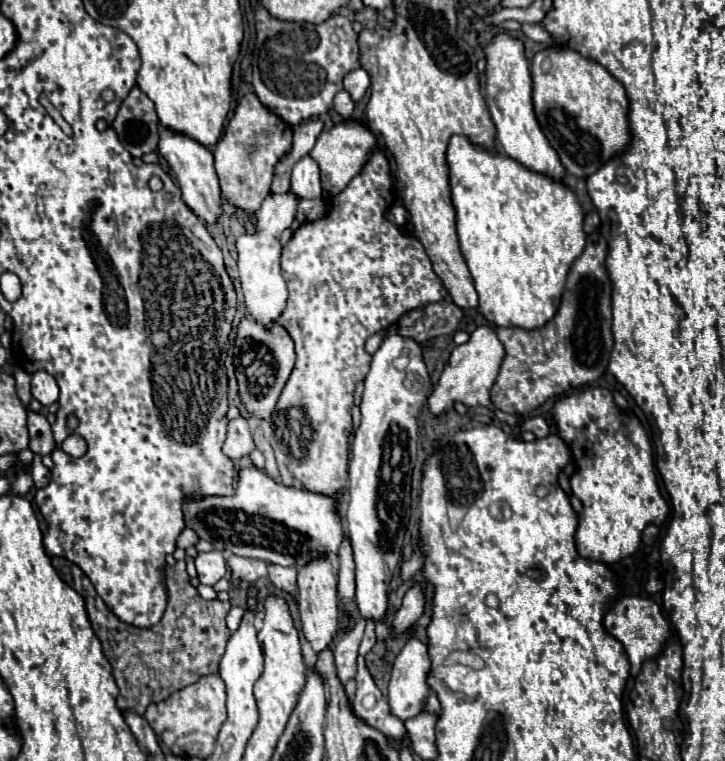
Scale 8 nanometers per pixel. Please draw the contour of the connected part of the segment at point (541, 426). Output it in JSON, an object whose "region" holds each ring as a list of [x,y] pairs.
{"region":[[[536,415],[536,417],[528,419],[528,421],[524,421],[518,429],[528,429],[528,431],[532,431],[538,439],[550,435],[550,425],[546,423],[546,419],[544,419],[542,415]]]}

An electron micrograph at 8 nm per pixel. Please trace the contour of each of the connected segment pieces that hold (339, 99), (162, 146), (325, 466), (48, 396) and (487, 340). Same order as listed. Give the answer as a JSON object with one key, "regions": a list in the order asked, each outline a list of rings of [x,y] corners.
{"regions":[[[[344,89],[334,97],[334,109],[344,117],[350,119],[352,117],[352,109],[354,109],[354,101],[350,97],[350,93],[346,93]]],[[[158,125],[158,131],[160,131],[158,153],[168,161],[168,165],[176,173],[176,177],[180,181],[184,203],[204,223],[216,223],[220,213],[222,213],[222,203],[220,203],[220,185],[218,185],[218,177],[216,177],[216,171],[214,171],[212,151],[208,147],[204,147],[202,143],[198,143],[196,139],[192,139],[192,137],[184,135],[184,133],[172,131],[172,129],[164,127],[164,125]]],[[[372,151],[366,165],[348,183],[348,187],[328,199],[324,217],[302,223],[282,251],[282,275],[290,295],[278,321],[294,341],[296,365],[272,413],[272,447],[282,483],[288,487],[310,489],[310,493],[322,493],[326,497],[334,497],[344,491],[348,481],[352,395],[356,383],[364,381],[372,361],[372,355],[364,349],[366,339],[400,319],[404,313],[438,303],[448,295],[440,277],[434,273],[422,243],[414,235],[402,233],[400,227],[386,219],[386,207],[394,203],[396,195],[388,161],[382,151]]],[[[36,371],[32,375],[32,397],[38,399],[42,405],[52,405],[58,399],[58,385],[52,375],[46,371]]],[[[480,325],[472,331],[470,339],[464,343],[464,345],[458,345],[452,355],[450,355],[450,361],[434,389],[434,393],[430,395],[428,399],[428,407],[430,407],[430,413],[432,415],[440,415],[448,409],[452,409],[452,403],[456,401],[462,401],[466,407],[472,407],[472,405],[484,405],[489,408],[499,421],[513,425],[516,423],[516,417],[512,414],[507,414],[494,407],[490,399],[490,390],[496,377],[498,377],[498,369],[504,361],[504,345],[500,343],[498,335],[496,335],[496,329],[490,327],[490,325]]]]}

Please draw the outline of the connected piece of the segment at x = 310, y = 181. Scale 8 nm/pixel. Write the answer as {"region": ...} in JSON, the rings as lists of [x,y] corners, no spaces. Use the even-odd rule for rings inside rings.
{"region":[[[304,155],[292,169],[292,187],[290,191],[300,199],[318,199],[322,197],[320,187],[320,169],[310,155]]]}

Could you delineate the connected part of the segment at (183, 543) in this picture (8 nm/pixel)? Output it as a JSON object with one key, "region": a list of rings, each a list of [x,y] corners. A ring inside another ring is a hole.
{"region":[[[182,529],[182,533],[180,533],[178,539],[176,539],[176,547],[188,549],[188,547],[192,547],[196,541],[198,541],[198,535],[196,535],[192,529]]]}

